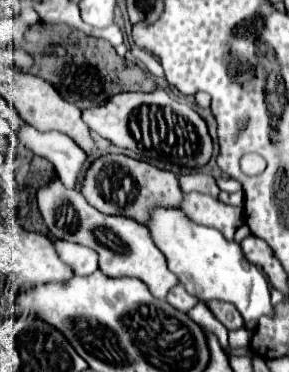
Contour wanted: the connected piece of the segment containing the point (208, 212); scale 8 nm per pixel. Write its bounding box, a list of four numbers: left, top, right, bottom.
[181,192,243,240]

